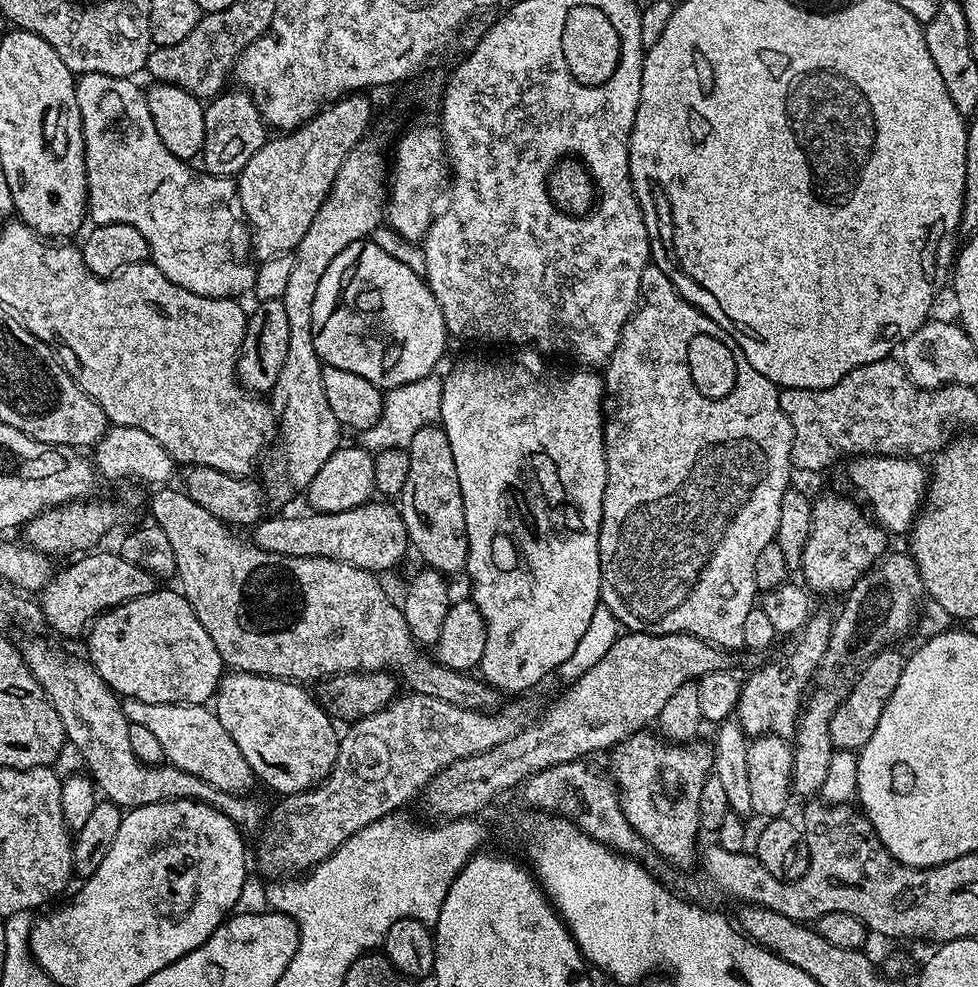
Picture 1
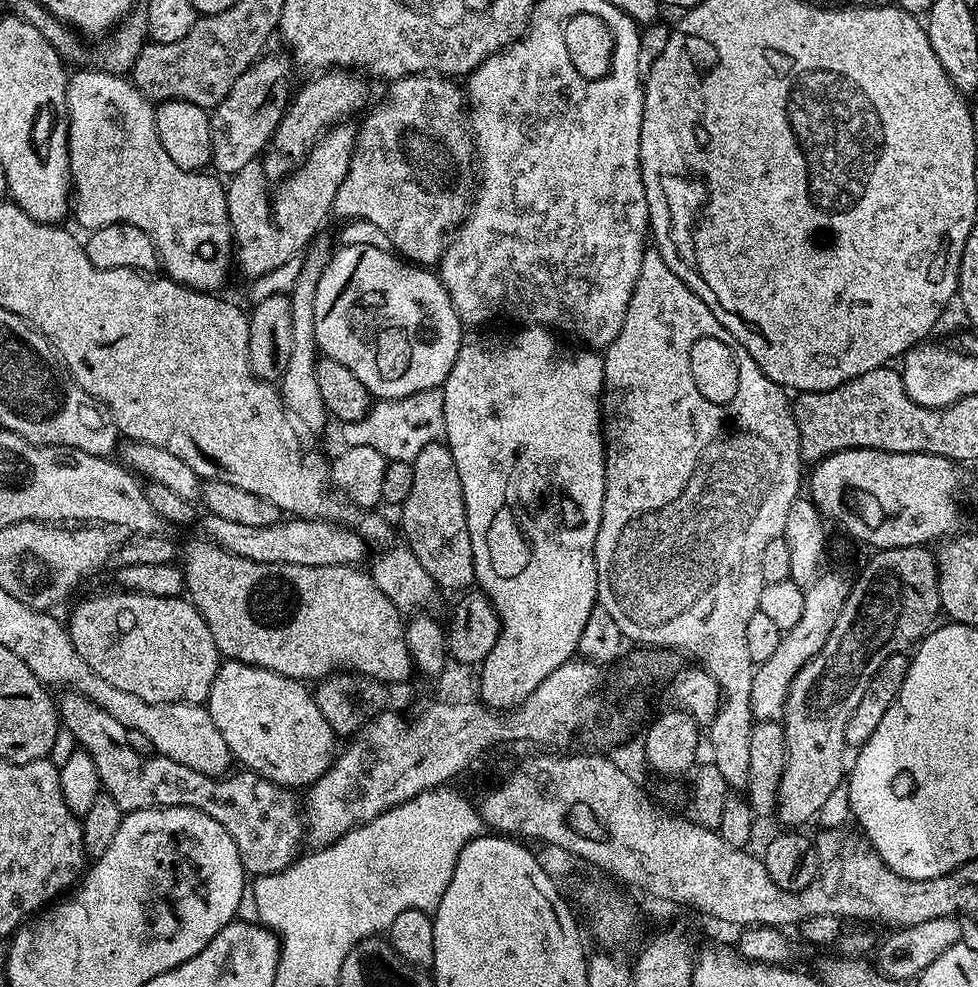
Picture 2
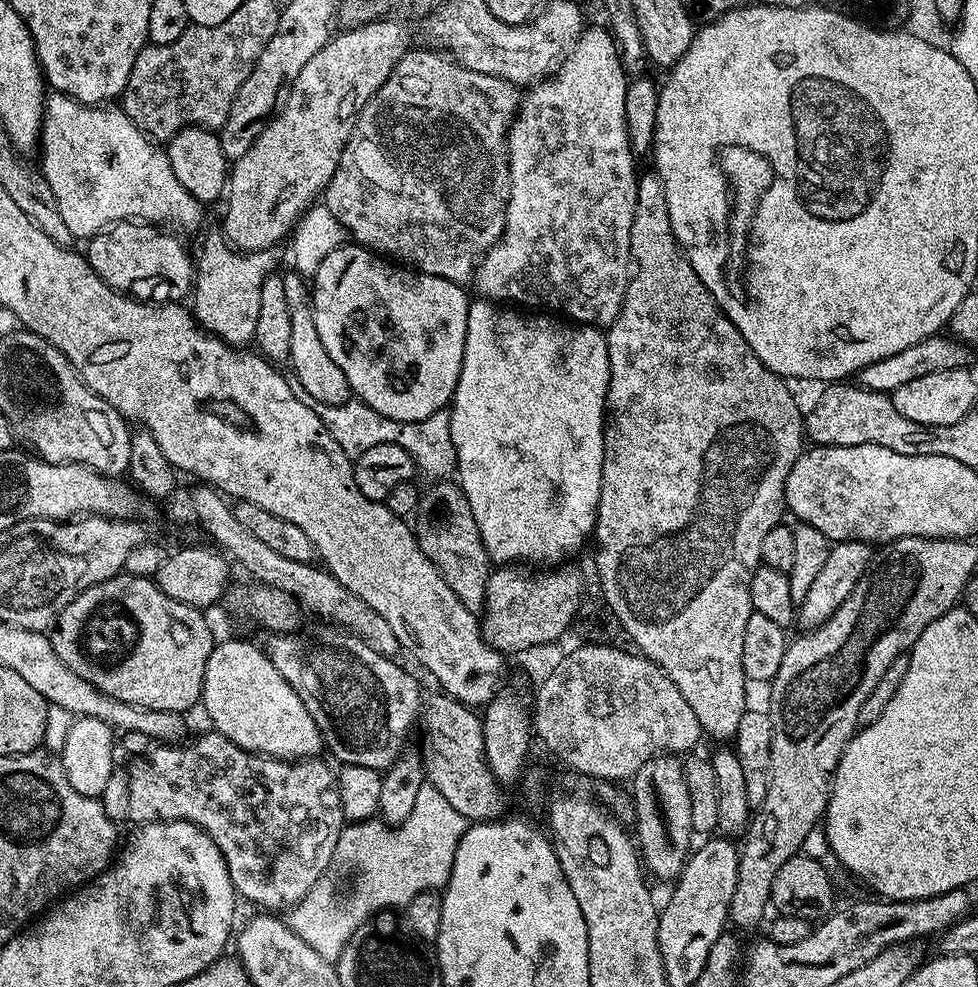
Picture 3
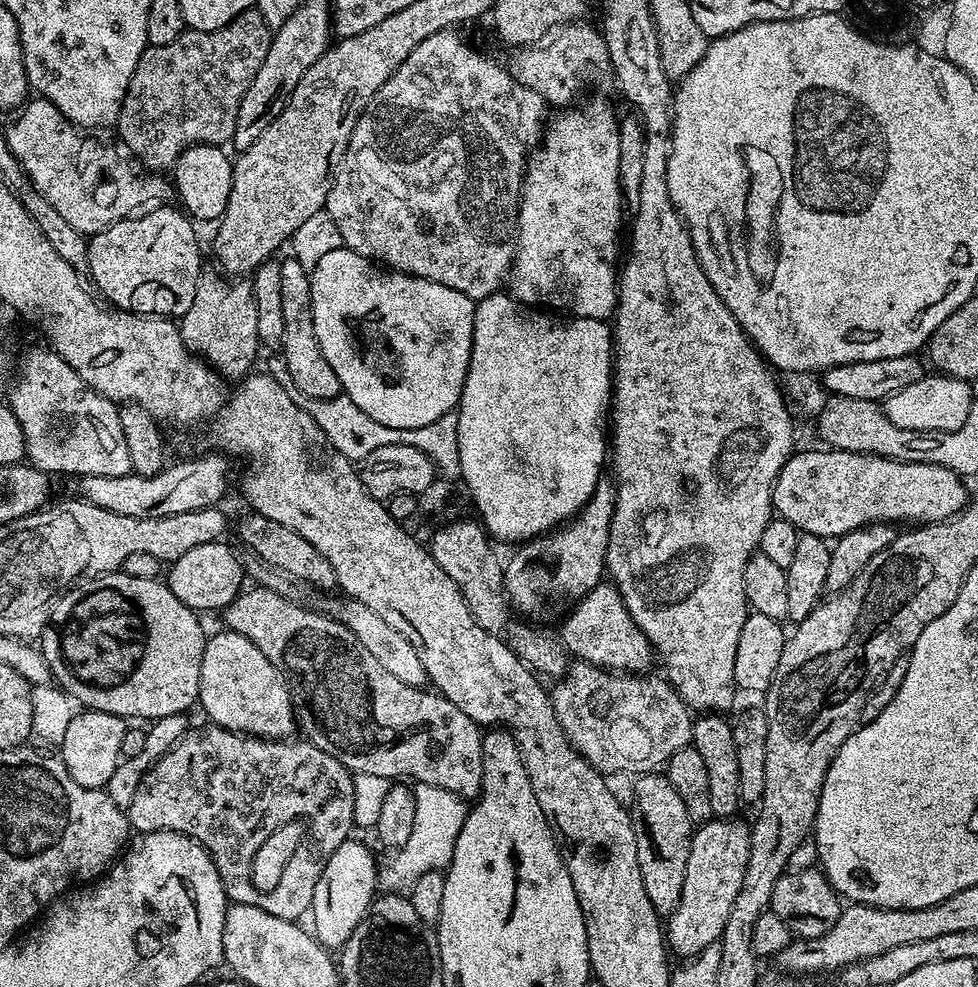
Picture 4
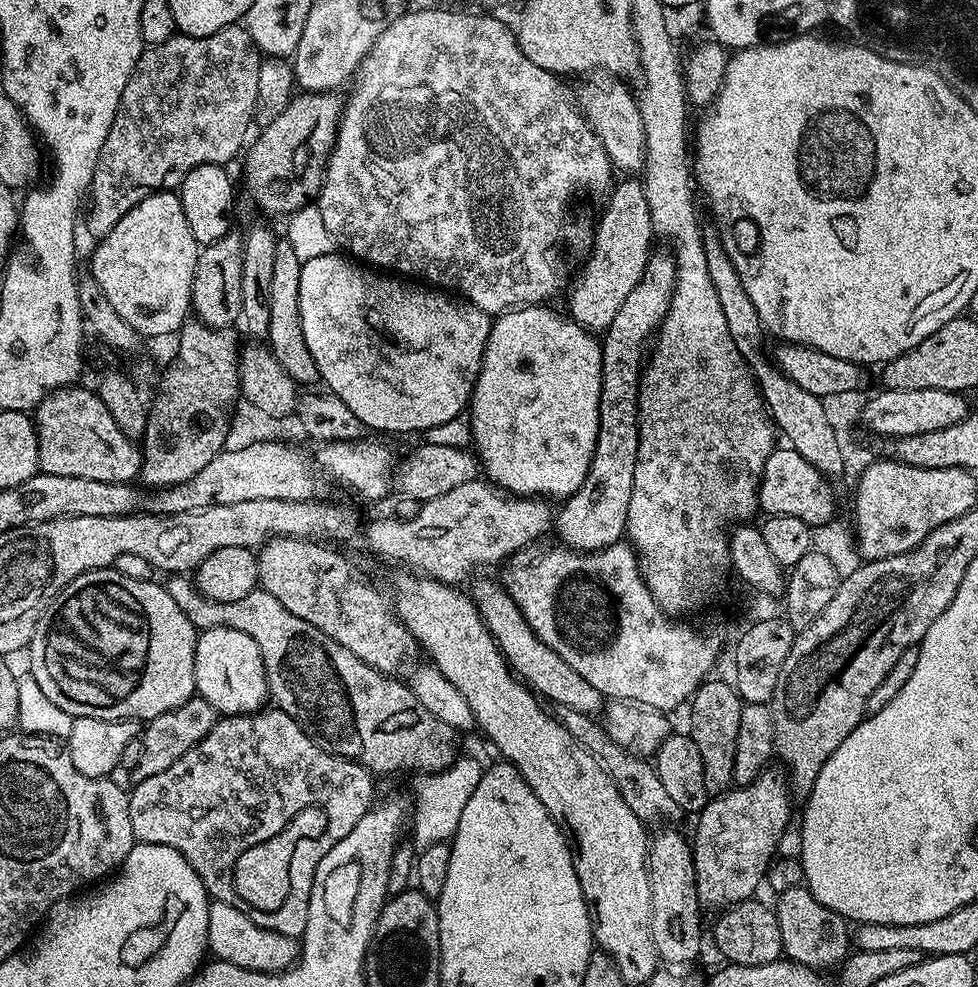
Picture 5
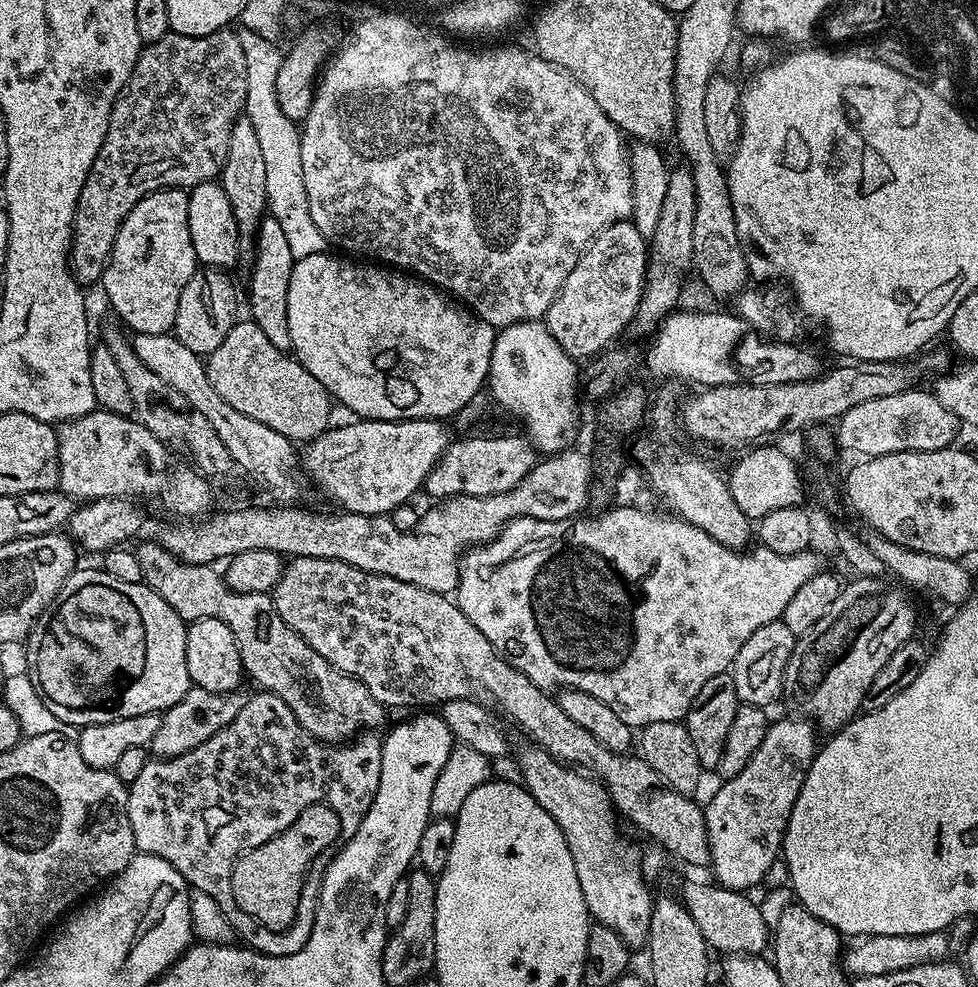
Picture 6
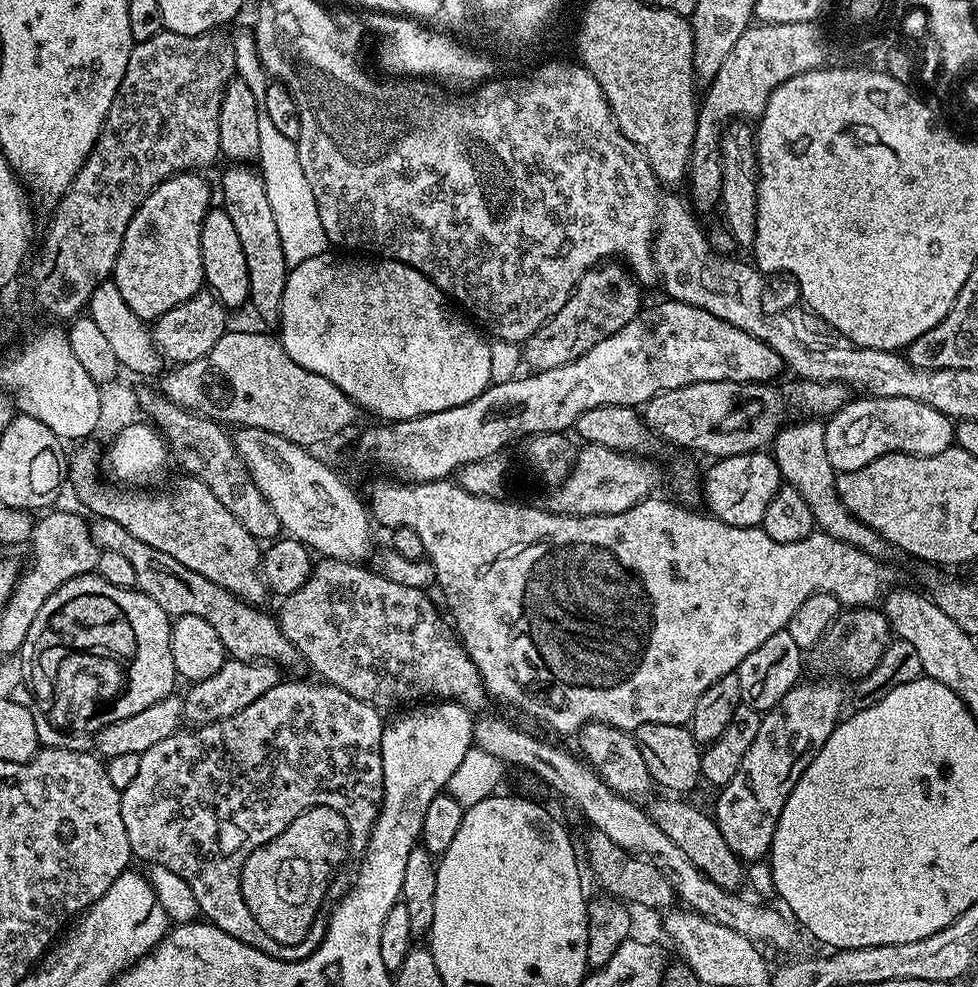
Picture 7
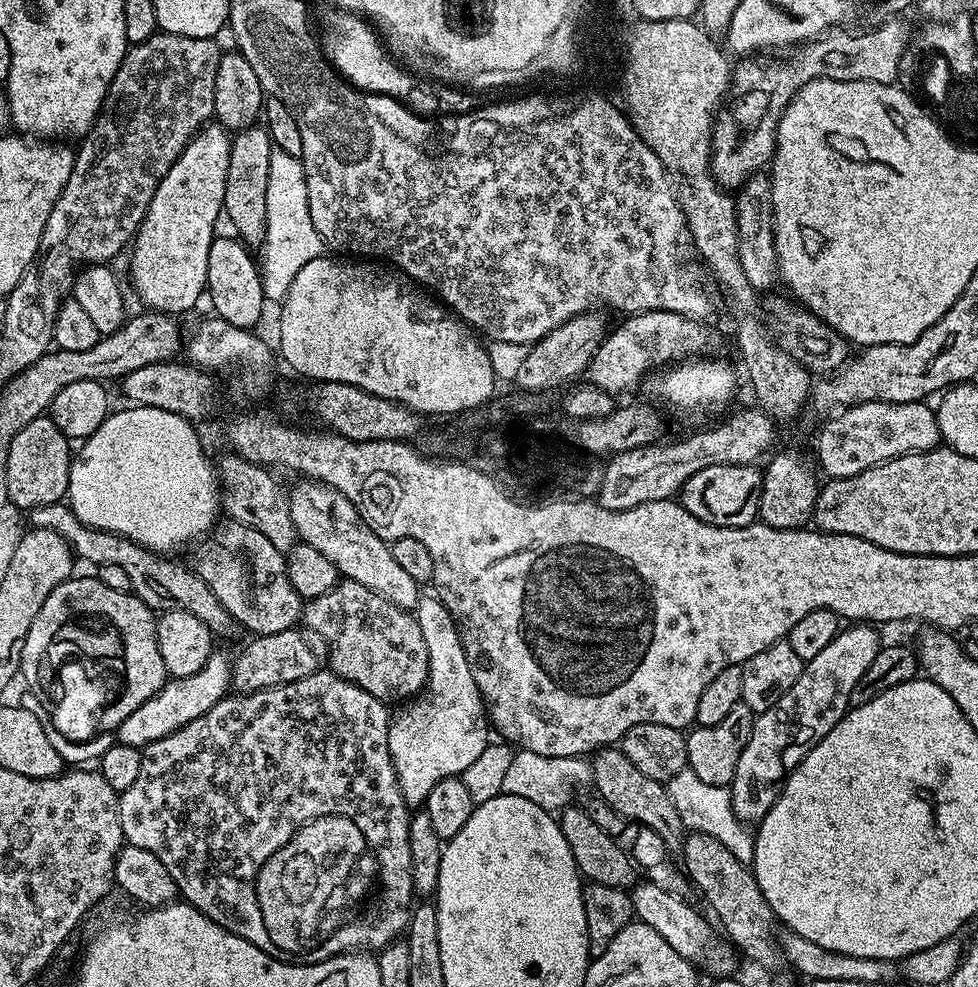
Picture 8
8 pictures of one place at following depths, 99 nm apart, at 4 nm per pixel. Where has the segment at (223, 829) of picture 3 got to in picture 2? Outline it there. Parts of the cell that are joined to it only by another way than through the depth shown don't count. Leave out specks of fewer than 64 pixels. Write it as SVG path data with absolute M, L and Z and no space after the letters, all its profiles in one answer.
M79 694L61 696L64 697L59 697L58 708L62 713L63 727L68 728L75 736L75 741L94 758L103 791L111 794L125 814L147 808L174 806L202 810L210 818L214 818L214 822L222 825L230 838L234 838L244 871L253 877L279 874L297 859L296 851L300 848L300 808L296 805L295 794L292 793L295 791L273 780L266 780L251 770L240 770L237 776L232 776L229 780L219 780L219 775L199 772L182 762L174 762L159 754L139 756L130 746L128 729L122 726L122 722L110 718L110 714L106 714L91 700Z

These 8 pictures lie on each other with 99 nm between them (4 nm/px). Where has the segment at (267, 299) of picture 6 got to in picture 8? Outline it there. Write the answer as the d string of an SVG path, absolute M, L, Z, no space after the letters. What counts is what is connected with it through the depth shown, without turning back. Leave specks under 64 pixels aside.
M263 126L243 128L231 137L231 142L223 215L247 247L258 248L265 240L266 185L270 182L270 154L274 145L268 129Z

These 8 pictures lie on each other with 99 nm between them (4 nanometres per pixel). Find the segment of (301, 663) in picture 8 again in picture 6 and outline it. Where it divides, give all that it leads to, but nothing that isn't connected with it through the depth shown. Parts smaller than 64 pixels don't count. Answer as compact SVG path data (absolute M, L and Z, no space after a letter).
M195 686L189 688L187 694L177 704L170 706L162 713L158 731L154 734L150 745L151 755L162 760L169 760L194 750L194 746L202 746L206 738L214 738L218 730L230 726L230 722L238 718L246 699L245 693L242 693L243 691L240 690L211 692Z

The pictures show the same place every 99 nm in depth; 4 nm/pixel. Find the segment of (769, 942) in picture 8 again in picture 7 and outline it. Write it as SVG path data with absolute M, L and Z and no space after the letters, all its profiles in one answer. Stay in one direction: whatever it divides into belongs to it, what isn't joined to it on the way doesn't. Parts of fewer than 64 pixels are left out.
M668 799L672 800L653 802L652 808L650 807L652 820L670 837L670 842L676 843L686 854L686 858L690 858L690 862L694 862L694 866L698 866L698 870L702 870L702 874L710 878L710 882L729 890L739 889L739 884L743 885L746 880L745 865L736 852L726 846L726 838L722 838L722 830L718 830L715 819L709 813L707 816L702 809L687 804L684 801L687 799Z

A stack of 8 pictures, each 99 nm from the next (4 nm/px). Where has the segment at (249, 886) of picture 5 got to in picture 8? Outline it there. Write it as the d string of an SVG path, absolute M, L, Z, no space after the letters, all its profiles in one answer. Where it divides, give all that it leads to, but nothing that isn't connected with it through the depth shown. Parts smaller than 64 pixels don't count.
M323 816L302 825L292 841L266 861L256 879L256 897L277 953L308 952L330 940L367 890L364 876L377 871L369 852L362 830L350 818Z

